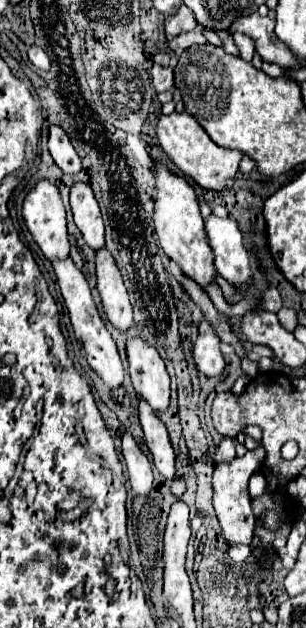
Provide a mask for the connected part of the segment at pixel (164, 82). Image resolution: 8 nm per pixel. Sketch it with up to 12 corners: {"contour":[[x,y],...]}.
{"contour":[[154,63],[152,85],[158,93],[174,89],[172,67]]}

